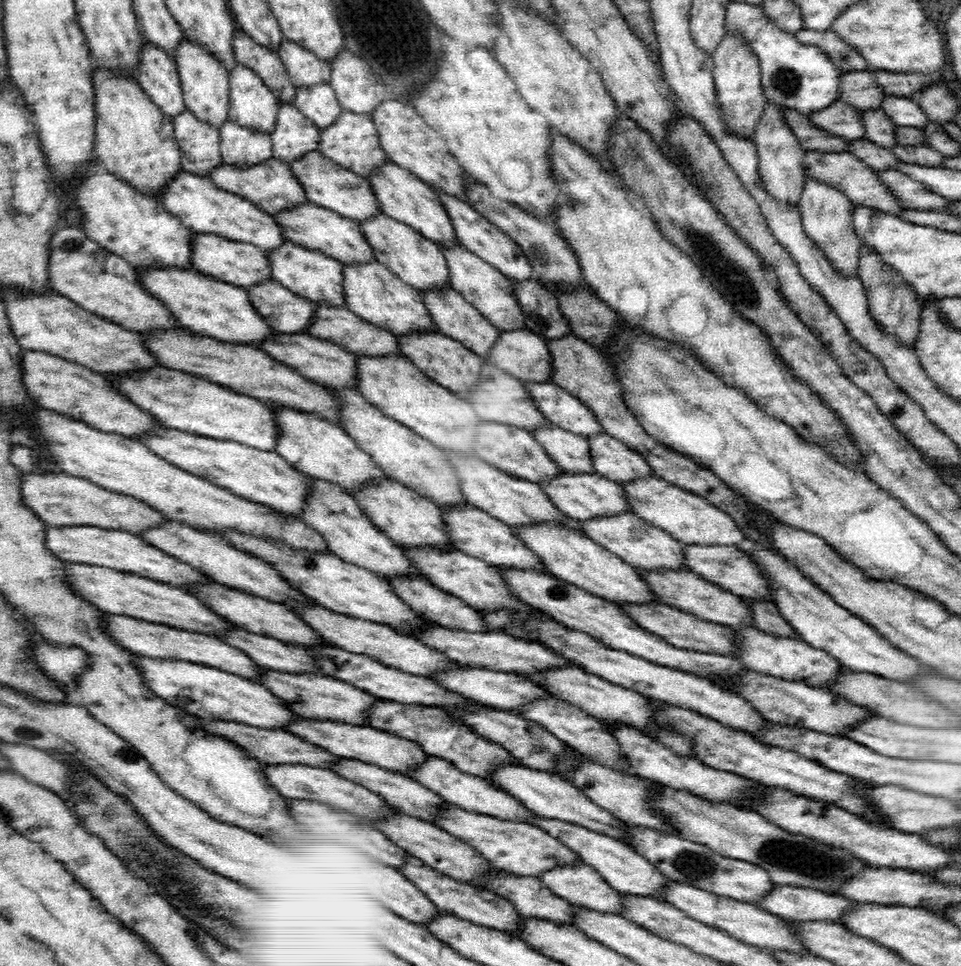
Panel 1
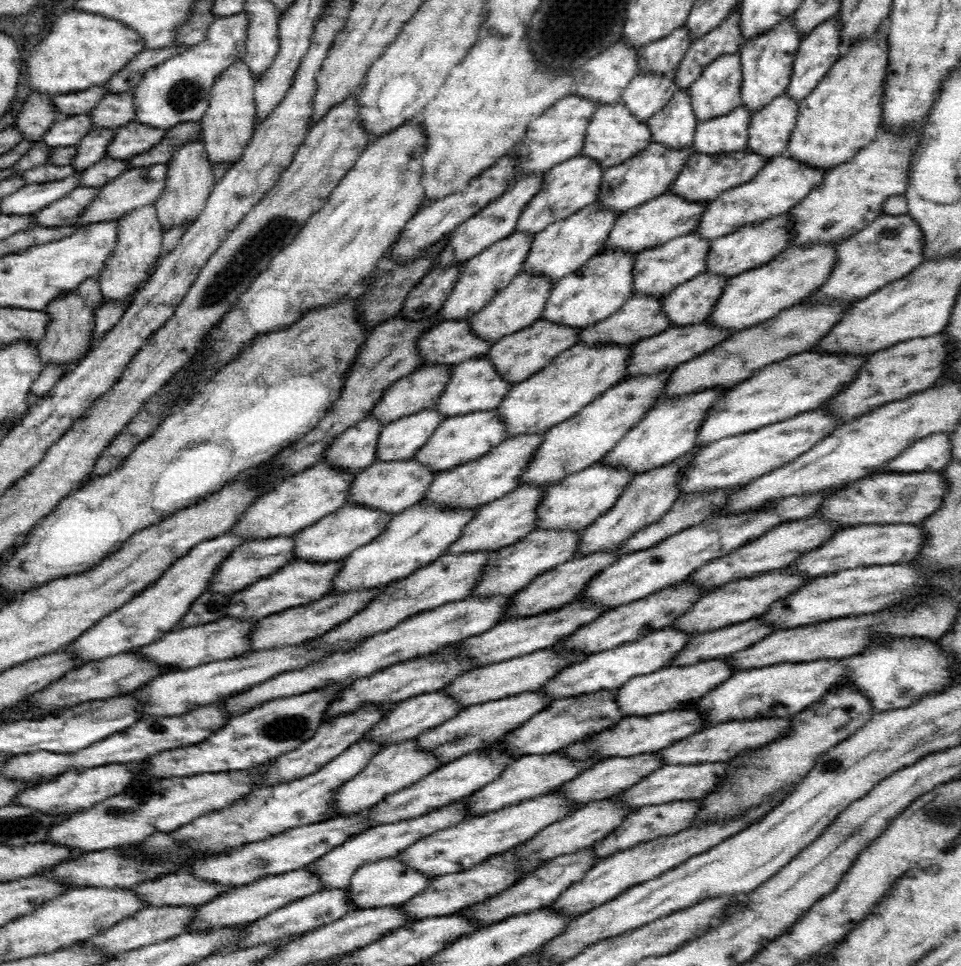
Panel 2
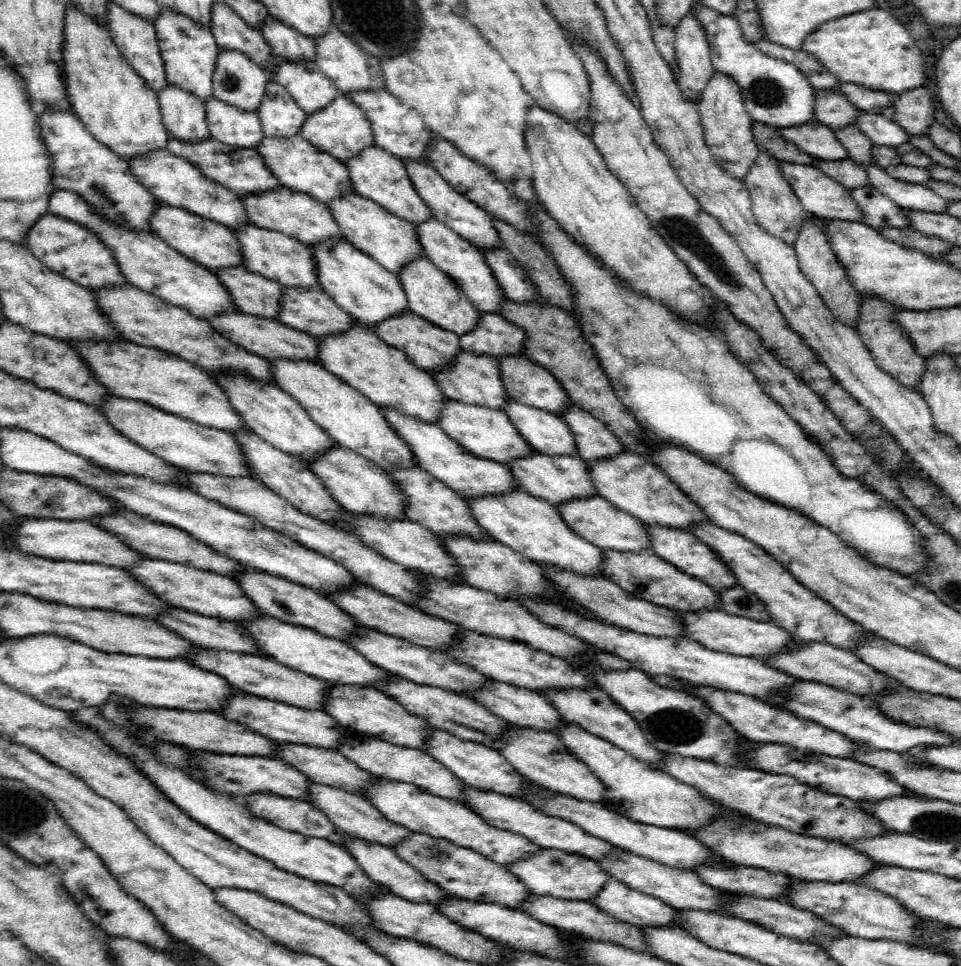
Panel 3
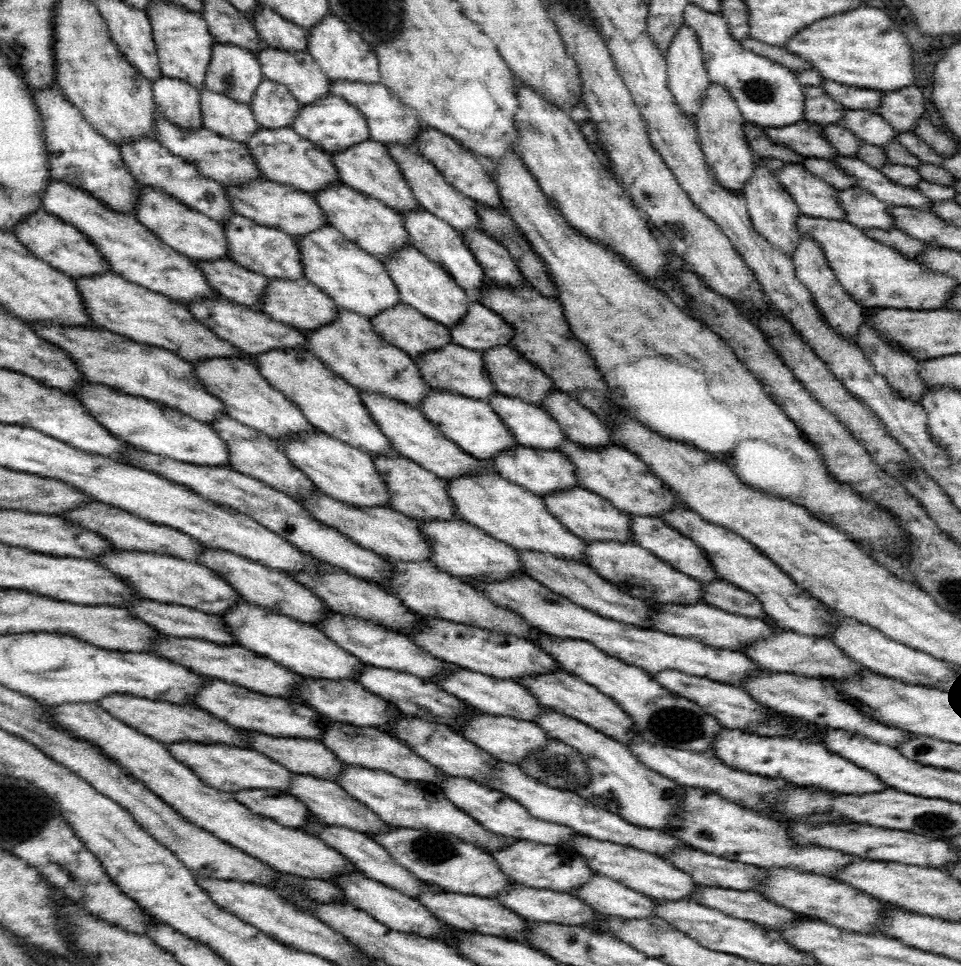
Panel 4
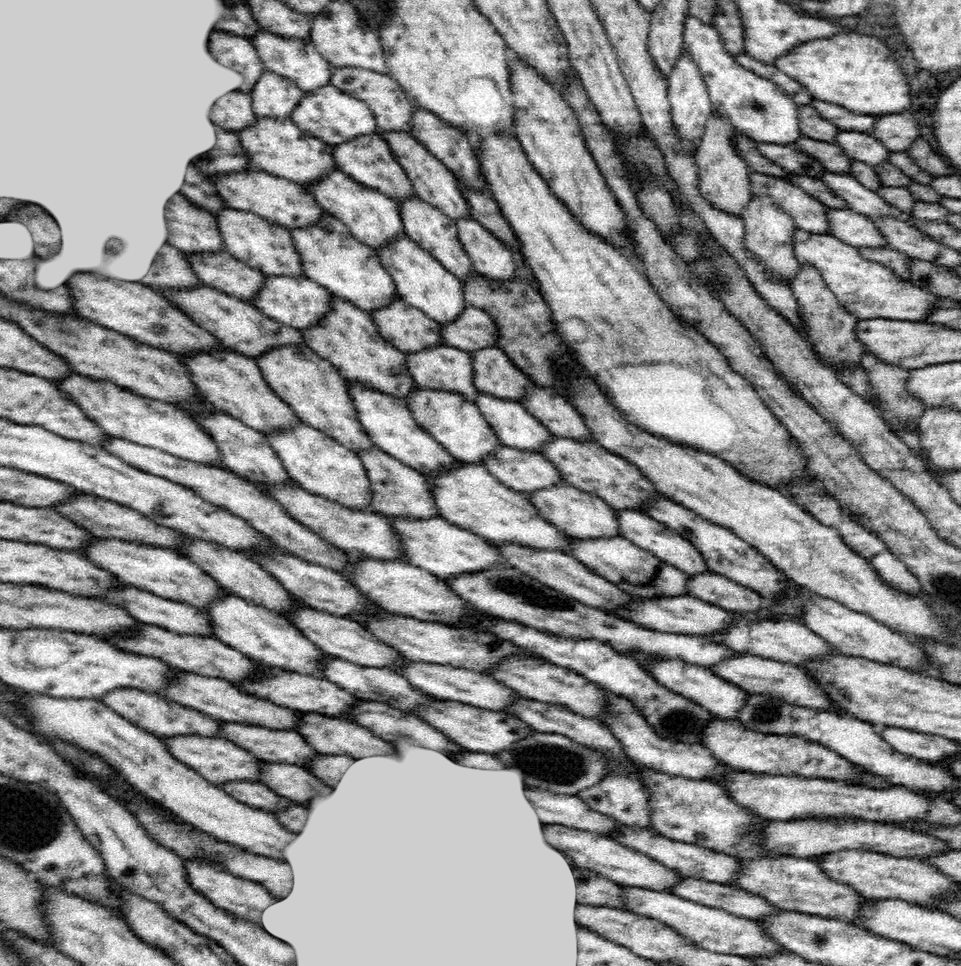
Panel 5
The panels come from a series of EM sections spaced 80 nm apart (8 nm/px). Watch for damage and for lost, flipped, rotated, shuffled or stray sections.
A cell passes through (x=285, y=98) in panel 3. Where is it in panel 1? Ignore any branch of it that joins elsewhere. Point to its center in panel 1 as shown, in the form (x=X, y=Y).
(x=295, y=136)

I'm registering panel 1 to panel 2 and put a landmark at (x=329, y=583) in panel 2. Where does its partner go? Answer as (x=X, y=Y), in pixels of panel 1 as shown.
(x=633, y=581)

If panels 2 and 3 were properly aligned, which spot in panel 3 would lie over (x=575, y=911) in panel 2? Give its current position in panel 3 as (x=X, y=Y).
(x=385, y=911)

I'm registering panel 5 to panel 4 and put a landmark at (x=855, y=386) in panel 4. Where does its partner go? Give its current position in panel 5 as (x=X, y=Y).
(x=855, y=392)

